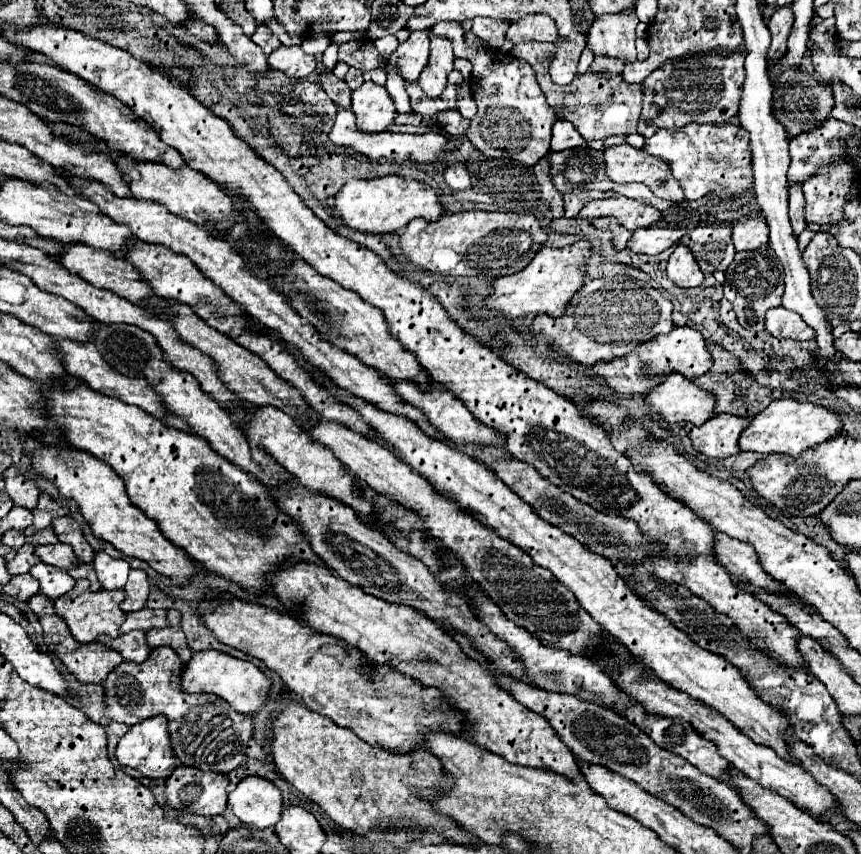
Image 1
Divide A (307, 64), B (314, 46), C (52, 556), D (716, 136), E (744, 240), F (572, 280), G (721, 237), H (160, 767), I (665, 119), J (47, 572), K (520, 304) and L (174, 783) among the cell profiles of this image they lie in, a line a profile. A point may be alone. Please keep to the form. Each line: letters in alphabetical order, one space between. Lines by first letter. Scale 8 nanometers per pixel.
A
B
C
D
E
F K
G
H
I
J
L

